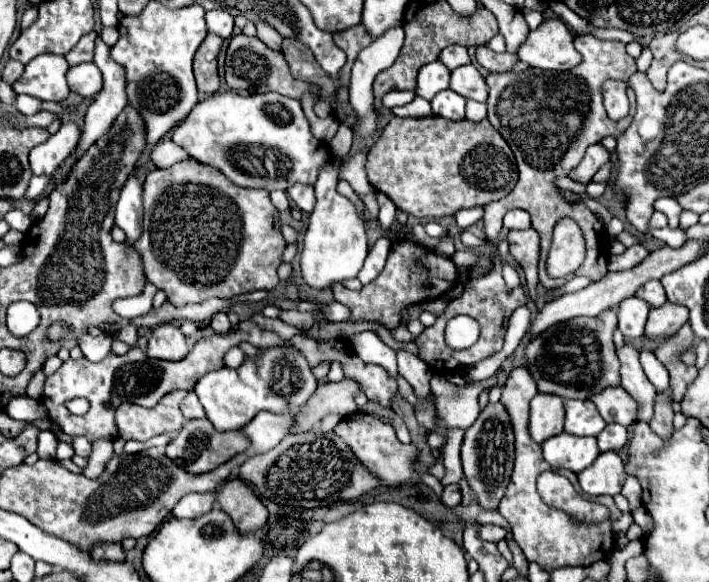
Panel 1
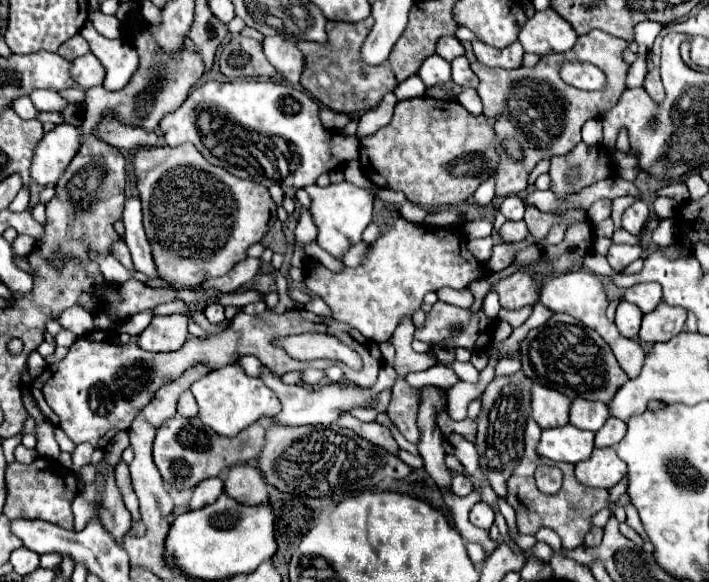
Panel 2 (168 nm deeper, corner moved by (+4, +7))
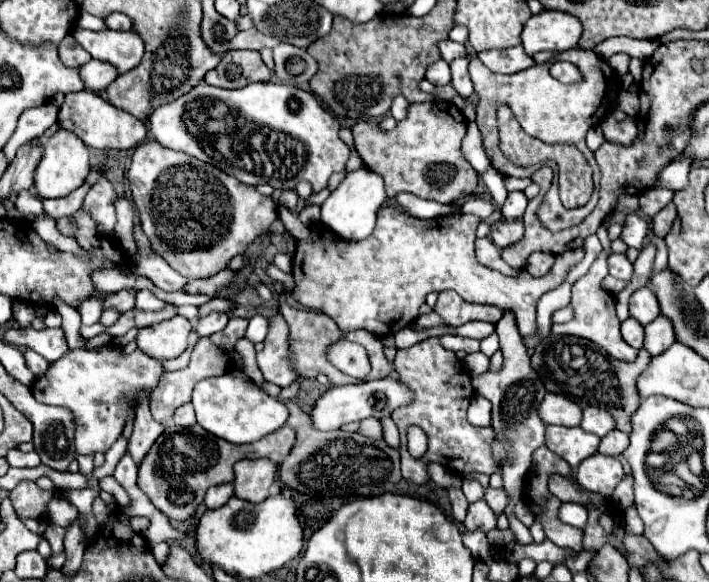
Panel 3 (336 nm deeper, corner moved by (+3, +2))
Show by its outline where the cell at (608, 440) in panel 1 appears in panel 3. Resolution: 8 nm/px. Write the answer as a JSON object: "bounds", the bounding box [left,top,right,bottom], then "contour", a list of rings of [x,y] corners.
{"bounds":[600,429,628,455],"contour":[[[614,429],[614,431],[610,431],[606,437],[602,437],[602,441],[600,441],[600,453],[602,455],[620,455],[624,449],[628,447],[628,435],[626,433],[622,433],[622,431],[618,431],[618,429]]]}

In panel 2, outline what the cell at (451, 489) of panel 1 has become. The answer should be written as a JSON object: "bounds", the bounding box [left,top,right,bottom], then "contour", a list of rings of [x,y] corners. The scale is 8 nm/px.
{"bounds":[451,476,473,496],"contour":[[[453,476],[451,492],[457,494],[457,496],[467,496],[469,492],[473,492],[473,486],[471,486],[471,482],[465,476]]]}

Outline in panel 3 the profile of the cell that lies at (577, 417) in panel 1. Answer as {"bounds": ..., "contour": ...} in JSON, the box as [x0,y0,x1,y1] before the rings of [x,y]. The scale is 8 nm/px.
{"bounds":[580,407,616,437],"contour":[[[586,407],[580,427],[582,427],[584,431],[588,431],[588,433],[594,433],[594,435],[598,435],[598,437],[604,437],[606,433],[610,433],[610,431],[616,427],[616,421],[614,421],[614,417],[612,417],[608,411],[604,411],[604,409]]]}

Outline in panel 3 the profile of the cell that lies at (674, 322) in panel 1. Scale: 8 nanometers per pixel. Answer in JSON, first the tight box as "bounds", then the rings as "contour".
{"bounds":[644,315,676,357],"contour":[[[660,315],[660,317],[654,319],[652,323],[648,323],[648,325],[644,327],[644,333],[646,333],[646,337],[644,337],[644,349],[646,349],[652,357],[664,353],[664,351],[676,341],[672,323],[670,323],[664,315]]]}

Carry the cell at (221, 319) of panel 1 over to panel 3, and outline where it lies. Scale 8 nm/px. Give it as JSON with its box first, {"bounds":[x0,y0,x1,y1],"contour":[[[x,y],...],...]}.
{"bounds":[194,313,228,337],"contour":[[[210,313],[206,317],[200,317],[196,323],[194,323],[194,331],[200,335],[200,337],[210,337],[212,333],[218,333],[226,327],[228,323],[228,315],[226,313]]]}

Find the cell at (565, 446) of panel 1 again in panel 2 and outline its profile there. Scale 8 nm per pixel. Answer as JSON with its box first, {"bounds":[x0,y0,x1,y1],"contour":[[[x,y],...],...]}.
{"bounds":[537,424,595,464],"contour":[[[565,424],[561,428],[543,432],[537,450],[541,452],[541,456],[549,460],[577,464],[591,456],[593,436],[595,434],[589,430],[579,430],[579,428],[573,428],[571,424]]]}

